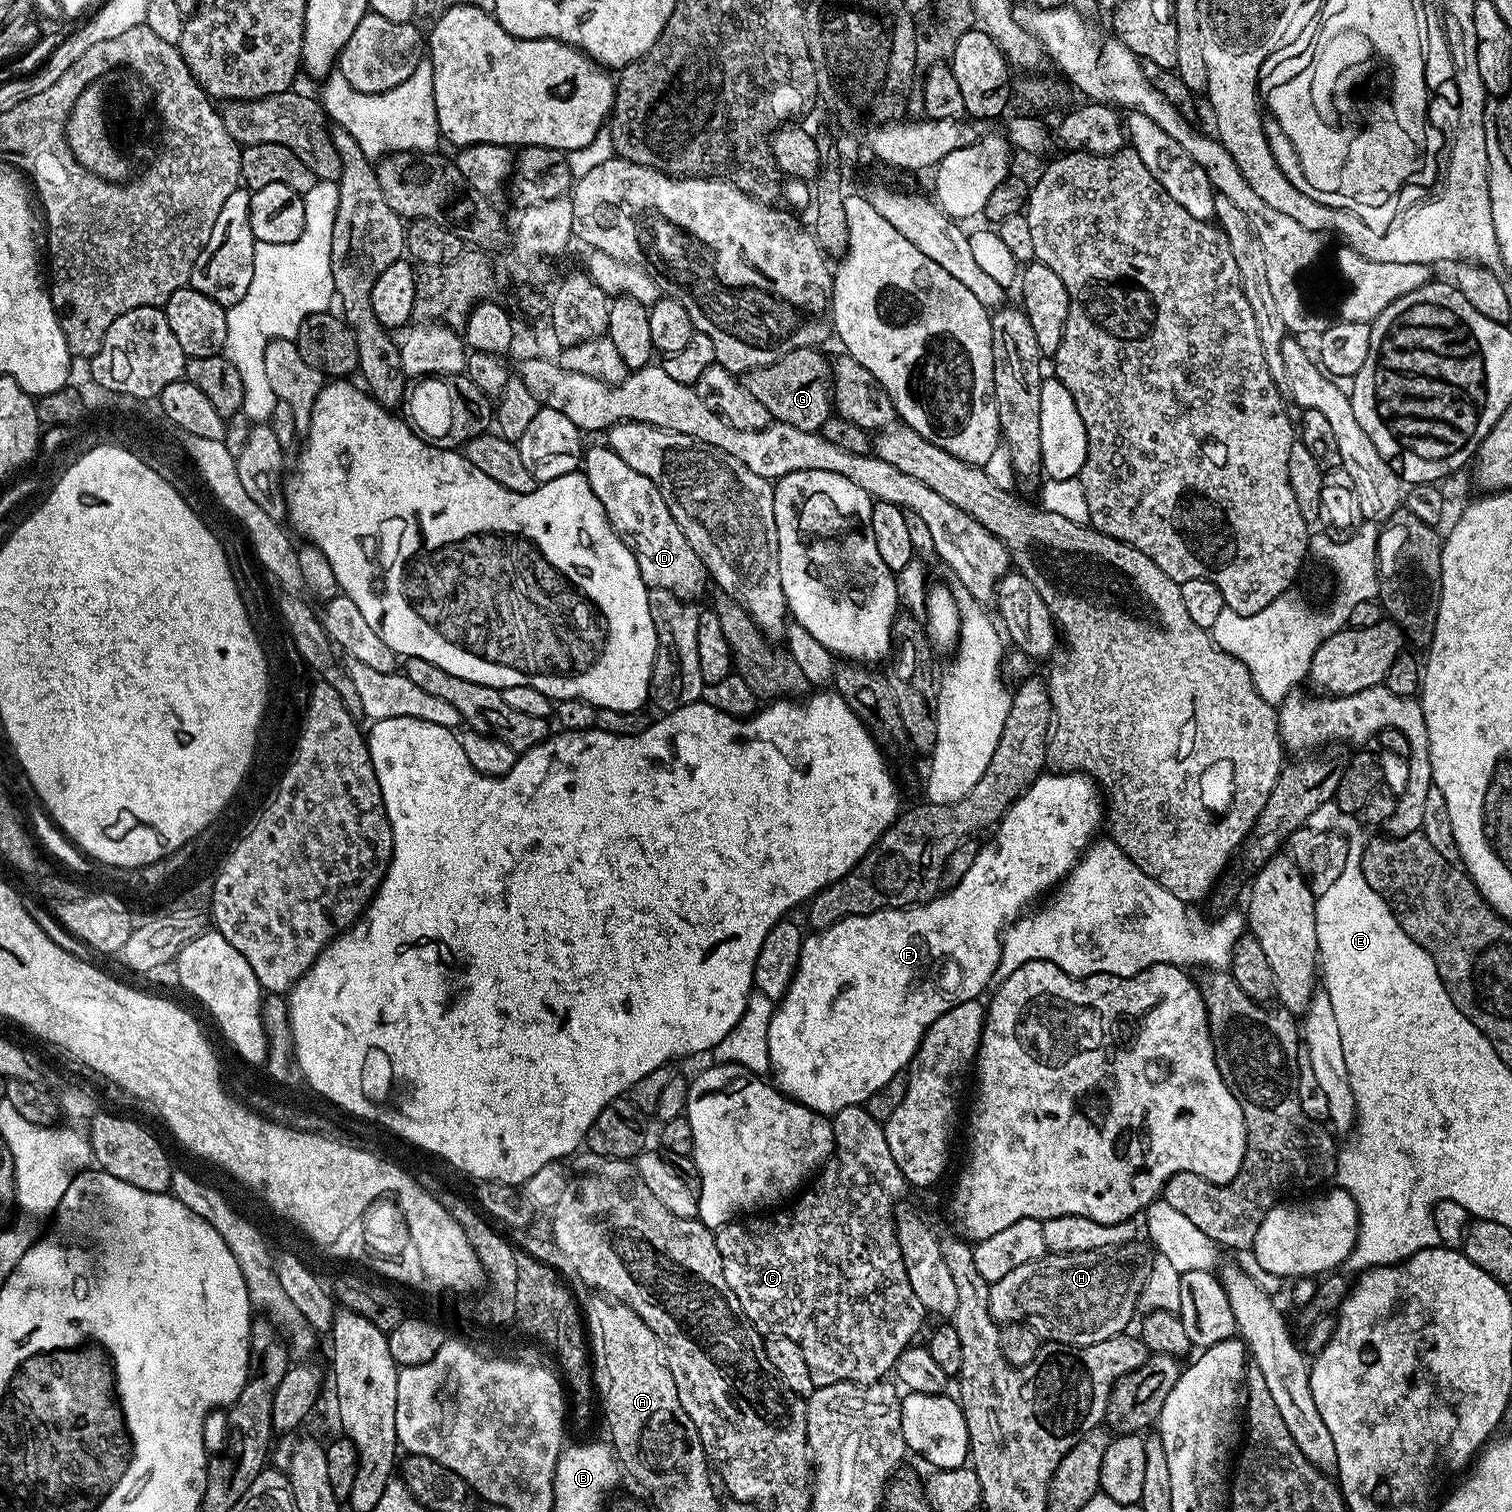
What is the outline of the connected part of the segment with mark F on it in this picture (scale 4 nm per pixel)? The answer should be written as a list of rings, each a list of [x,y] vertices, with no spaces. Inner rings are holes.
[[[1049,771],[1047,774],[1037,776],[1024,789],[1024,793],[1004,812],[991,833],[991,835],[993,834],[992,840],[979,845],[974,858],[974,866],[970,866],[970,870],[966,870],[966,874],[957,884],[953,884],[947,889],[948,893],[945,891],[943,894],[937,894],[926,903],[913,904],[911,908],[886,907],[879,908],[876,912],[865,916],[844,916],[832,923],[829,928],[821,928],[805,935],[796,974],[786,994],[773,1007],[770,1018],[770,1034],[768,1035],[770,1062],[768,1066],[771,1079],[776,1087],[791,1100],[796,1100],[802,1106],[829,1118],[835,1116],[838,1110],[846,1110],[846,1106],[867,1105],[870,1094],[874,1094],[874,1090],[886,1086],[886,1082],[890,1082],[890,1078],[901,1075],[907,1069],[912,1062],[913,1054],[916,1053],[916,1048],[920,1045],[920,1040],[938,1017],[962,1002],[970,1002],[983,997],[983,992],[989,991],[992,975],[998,966],[1002,933],[1006,926],[1013,923],[1027,909],[1024,908],[1027,904],[1038,899],[1043,892],[1049,893],[1060,881],[1063,881],[1064,877],[1076,867],[1080,857],[1088,851],[1097,835],[1095,832],[1099,828],[1102,828],[1102,792],[1096,781],[1091,776],[1079,772]]]

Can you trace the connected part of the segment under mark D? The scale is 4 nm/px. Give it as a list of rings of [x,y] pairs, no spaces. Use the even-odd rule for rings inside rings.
[[[607,446],[584,452],[582,471],[594,494],[598,494],[613,530],[632,549],[645,584],[649,588],[665,588],[685,598],[696,598],[704,583],[709,583],[708,571],[698,554],[694,554],[690,542],[686,542],[686,534],[682,534],[678,522],[674,522],[674,514],[670,514],[658,486],[654,486],[646,474],[638,474],[638,470],[626,466]]]

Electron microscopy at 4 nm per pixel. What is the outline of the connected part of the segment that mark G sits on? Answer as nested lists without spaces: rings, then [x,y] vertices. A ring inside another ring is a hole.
[[[816,346],[795,348],[790,350],[790,354],[778,358],[778,362],[770,362],[743,377],[742,382],[746,386],[746,390],[750,390],[750,394],[754,394],[754,398],[758,398],[758,402],[762,402],[762,406],[766,406],[766,410],[770,410],[773,421],[789,424],[798,430],[820,432],[823,424],[833,415],[832,364],[820,351],[821,349]]]

